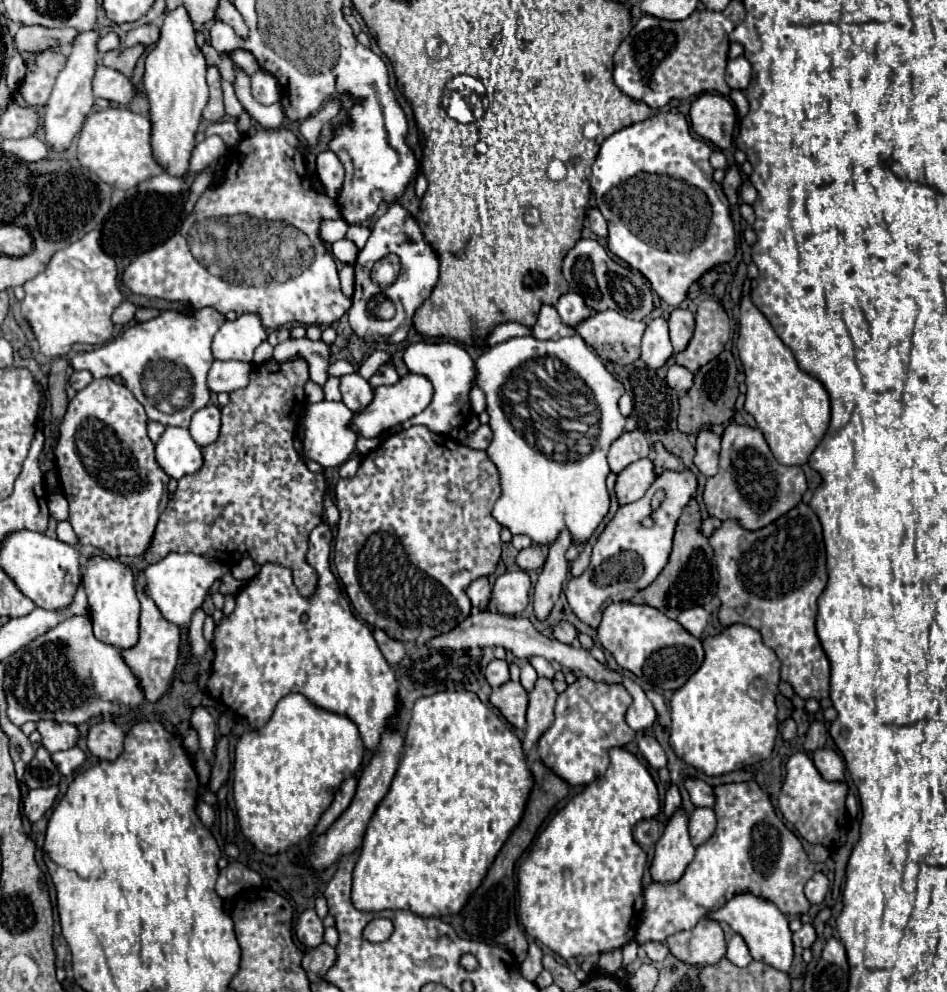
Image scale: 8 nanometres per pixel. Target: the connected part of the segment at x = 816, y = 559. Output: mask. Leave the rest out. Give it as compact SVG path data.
M800 503L794 509L790 509L784 517L776 519L772 525L766 525L764 529L744 529L736 519L722 521L722 525L712 531L708 537L708 543L714 551L716 571L718 571L718 621L722 627L730 627L734 623L750 625L762 635L764 645L774 649L782 663L782 681L788 681L794 691L802 699L826 699L830 695L830 663L826 653L822 651L820 639L816 635L816 599L826 587L828 573L826 573L826 553L824 553L824 541L822 541L822 527L816 517L816 513L806 505Z

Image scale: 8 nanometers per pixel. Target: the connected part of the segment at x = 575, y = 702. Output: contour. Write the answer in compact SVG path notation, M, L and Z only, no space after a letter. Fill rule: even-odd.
M588 677L576 679L572 685L568 685L568 689L564 693L558 695L556 721L538 741L538 757L540 757L540 761L550 771L554 771L562 781L566 781L570 787L590 785L592 781L596 781L596 777L606 773L606 769L608 769L608 751L612 747L626 747L636 737L636 733L624 721L626 709L630 705L632 705L632 697L620 683L592 681Z

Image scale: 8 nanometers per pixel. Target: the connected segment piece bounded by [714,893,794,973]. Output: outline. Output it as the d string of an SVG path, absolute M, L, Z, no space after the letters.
M750 893L738 895L732 901L728 901L718 913L714 913L716 921L726 921L738 935L744 937L750 955L756 961L762 961L766 965L772 965L778 971L790 971L792 961L794 961L794 949L792 949L792 931L788 927L788 919L780 913L780 909L766 901L766 899L758 899Z

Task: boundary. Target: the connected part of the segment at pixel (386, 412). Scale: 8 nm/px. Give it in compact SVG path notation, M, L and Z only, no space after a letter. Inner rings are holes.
M408 373L406 377L402 377L396 385L390 387L374 387L374 397L372 401L358 413L354 413L352 421L350 421L350 429L362 437L378 437L382 435L382 431L388 431L404 421L408 421L410 417L418 415L420 411L424 411L428 407L432 399L432 385L426 377L422 375L414 375Z

